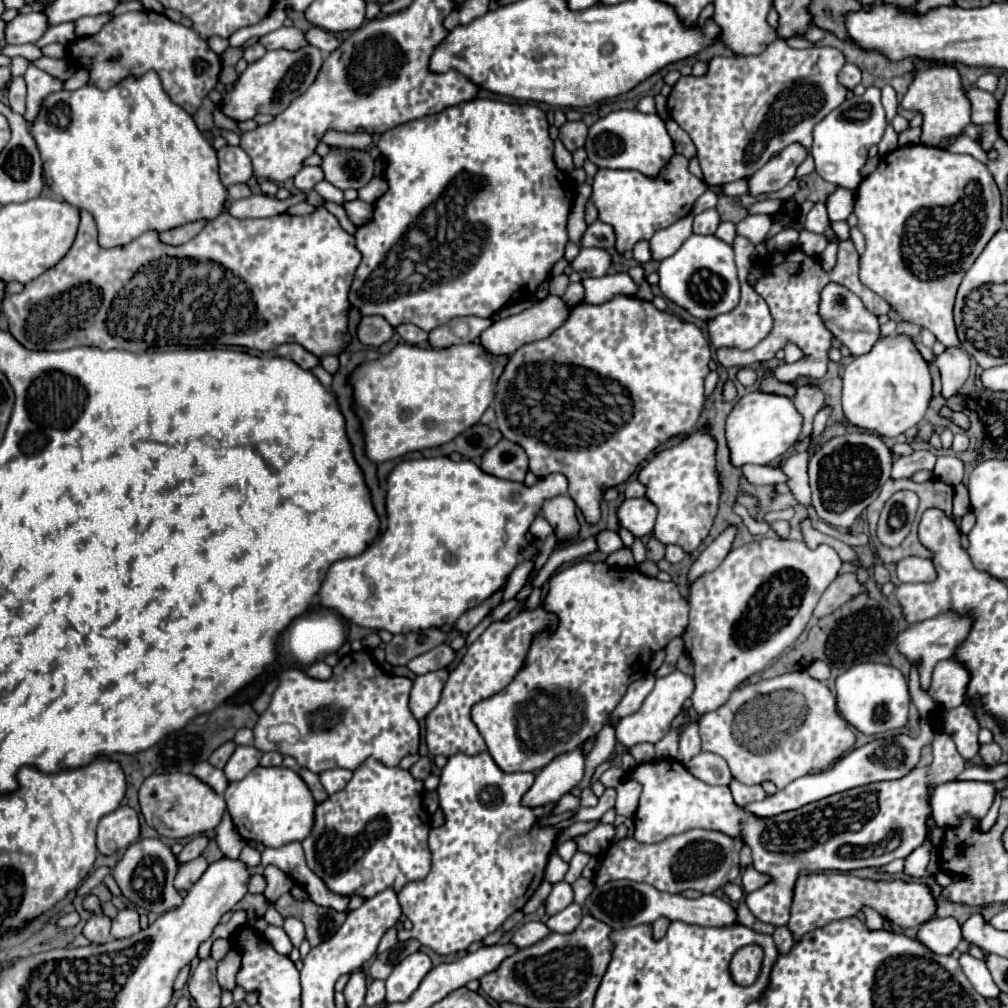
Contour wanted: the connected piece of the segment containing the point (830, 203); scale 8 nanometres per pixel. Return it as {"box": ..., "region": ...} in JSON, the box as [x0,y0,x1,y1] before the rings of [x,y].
{"box":[825,187,855,221],"region":[[[837,187],[825,199],[825,207],[827,207],[829,219],[831,221],[845,221],[849,217],[849,213],[853,211],[853,203],[855,203],[855,193],[849,191],[849,189]]]}

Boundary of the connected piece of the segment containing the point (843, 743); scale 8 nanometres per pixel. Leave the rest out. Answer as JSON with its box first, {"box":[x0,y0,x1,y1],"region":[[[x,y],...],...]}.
{"box":[699,671,855,789],"region":[[[791,671],[773,679],[761,679],[759,683],[739,687],[725,705],[705,713],[699,719],[699,733],[703,741],[701,749],[721,755],[729,763],[729,769],[737,781],[745,785],[773,781],[777,789],[783,789],[803,775],[829,769],[855,745],[855,733],[839,713],[835,695],[825,683],[809,677],[805,671]]]}

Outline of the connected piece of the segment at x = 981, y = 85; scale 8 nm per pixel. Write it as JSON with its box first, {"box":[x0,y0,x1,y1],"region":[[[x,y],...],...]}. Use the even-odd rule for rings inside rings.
{"box":[975,73,997,93],"region":[[[985,73],[985,75],[981,75],[981,77],[977,79],[975,87],[977,87],[977,89],[983,89],[983,91],[993,93],[993,91],[995,91],[995,87],[997,87],[997,75],[993,75],[993,73]]]}

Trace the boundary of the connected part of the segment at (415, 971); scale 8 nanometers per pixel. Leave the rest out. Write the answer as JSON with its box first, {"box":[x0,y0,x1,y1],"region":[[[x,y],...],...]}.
{"box":[385,951,433,1005],"region":[[[423,951],[405,957],[385,981],[387,983],[387,997],[385,997],[385,1001],[389,1005],[407,1001],[417,991],[419,983],[431,971],[431,967],[433,967],[433,963]]]}

